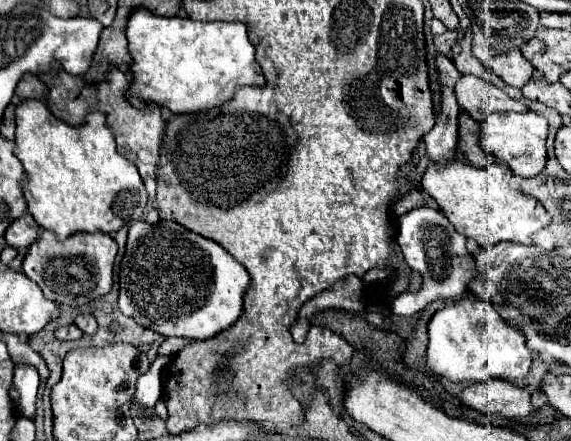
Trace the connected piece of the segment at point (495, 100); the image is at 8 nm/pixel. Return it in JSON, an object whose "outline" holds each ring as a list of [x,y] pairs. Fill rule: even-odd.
{"outline":[[[461,75],[455,85],[455,97],[459,107],[463,107],[475,121],[485,121],[489,113],[499,111],[525,111],[527,107],[509,97],[503,89],[475,77],[475,75]]]}

